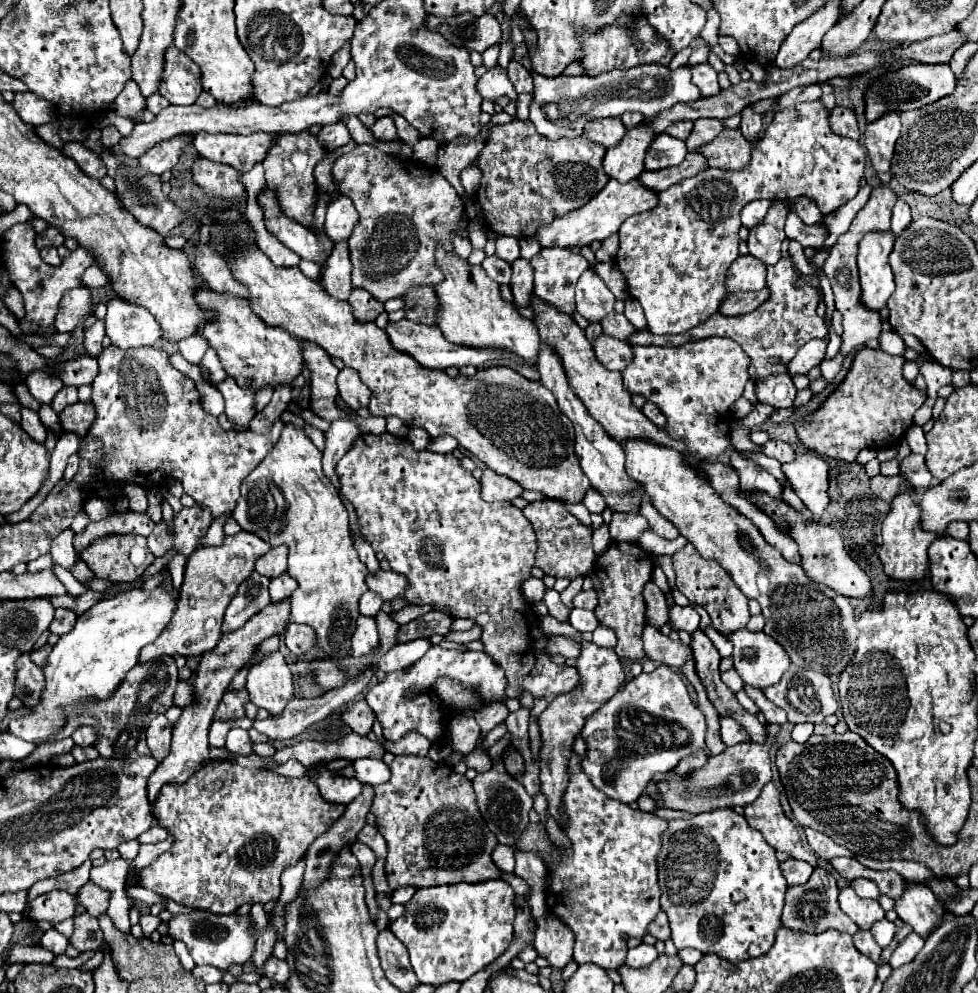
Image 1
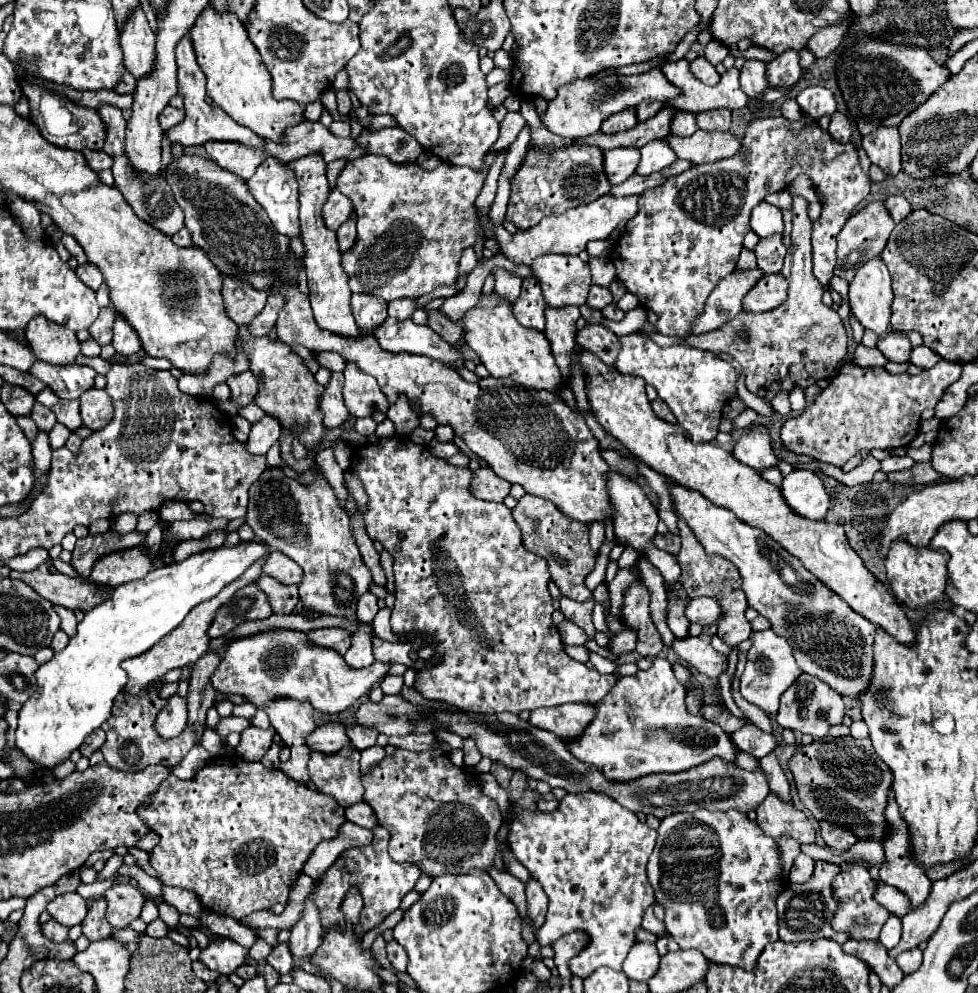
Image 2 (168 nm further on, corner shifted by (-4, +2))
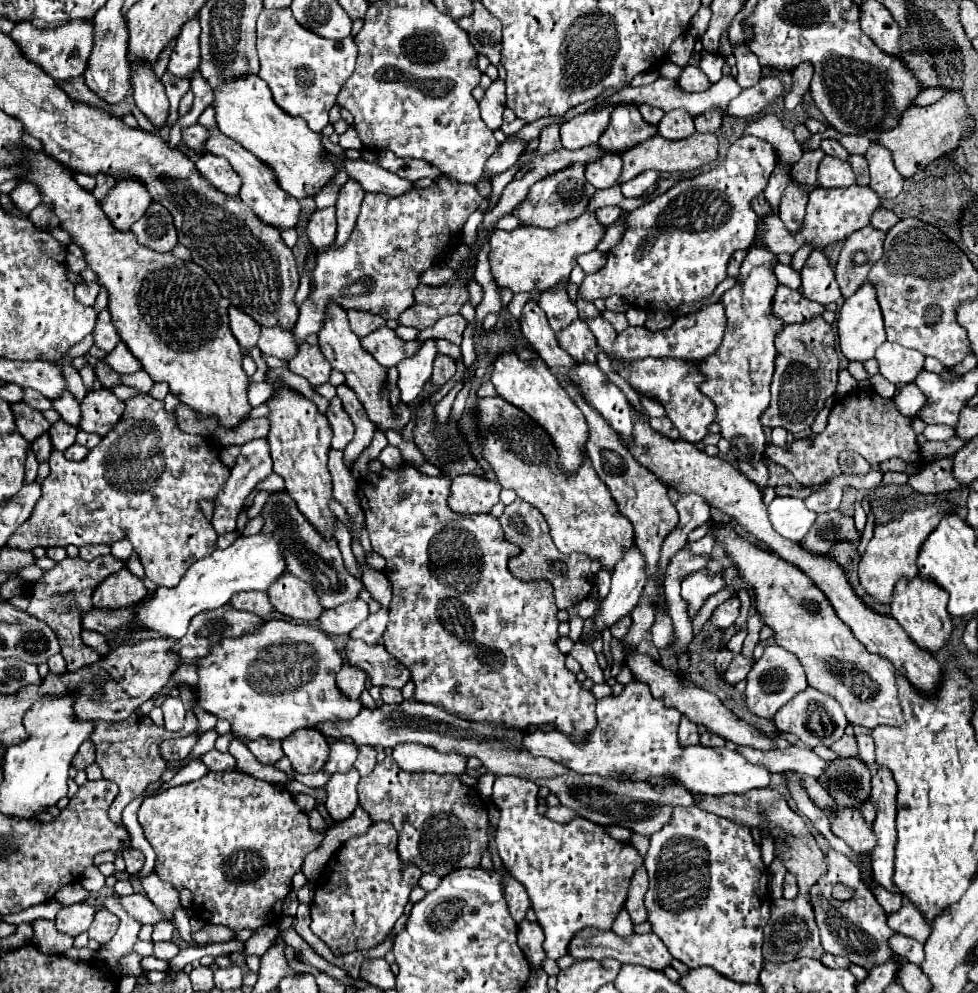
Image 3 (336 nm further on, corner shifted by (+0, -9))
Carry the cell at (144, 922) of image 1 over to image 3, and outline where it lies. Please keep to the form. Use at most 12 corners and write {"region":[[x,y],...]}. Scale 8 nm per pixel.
{"region":[[154,942],[154,956],[172,960],[180,948],[174,942]]}

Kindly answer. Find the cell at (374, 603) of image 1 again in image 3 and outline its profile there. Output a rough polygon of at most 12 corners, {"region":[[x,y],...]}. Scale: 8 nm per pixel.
{"region":[[364,600],[324,610],[318,618],[326,634],[350,634],[368,616]]}

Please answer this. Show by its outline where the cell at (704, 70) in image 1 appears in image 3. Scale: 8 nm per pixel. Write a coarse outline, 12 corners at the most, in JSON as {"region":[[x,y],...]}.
{"region":[[686,66],[678,84],[686,92],[712,86],[698,66]]}

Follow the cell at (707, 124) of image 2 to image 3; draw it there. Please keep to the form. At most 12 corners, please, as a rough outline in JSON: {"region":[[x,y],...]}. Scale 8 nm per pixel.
{"region":[[708,110],[694,118],[696,132],[718,132],[722,114]]}

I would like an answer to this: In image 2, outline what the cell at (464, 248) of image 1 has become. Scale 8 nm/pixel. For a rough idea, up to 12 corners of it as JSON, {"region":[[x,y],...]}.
{"region":[[464,249],[458,277],[468,277],[476,267],[474,249]]}

